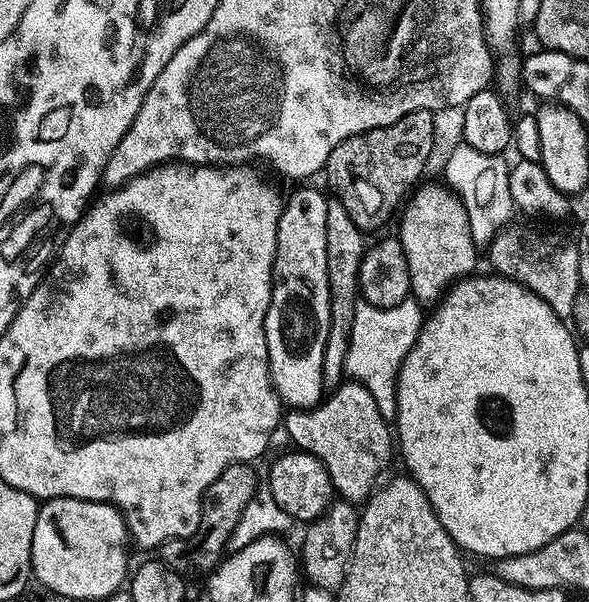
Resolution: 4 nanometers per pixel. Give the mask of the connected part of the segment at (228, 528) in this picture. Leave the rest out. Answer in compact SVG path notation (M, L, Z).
M250 464L227 465L221 475L207 488L207 494L203 496L203 514L197 531L188 537L179 537L175 541L167 541L161 547L161 559L166 565L183 574L184 578L202 578L211 572L228 552L229 537L233 535L233 529L241 520L241 513L245 507L255 498L261 481L255 478L255 473Z

